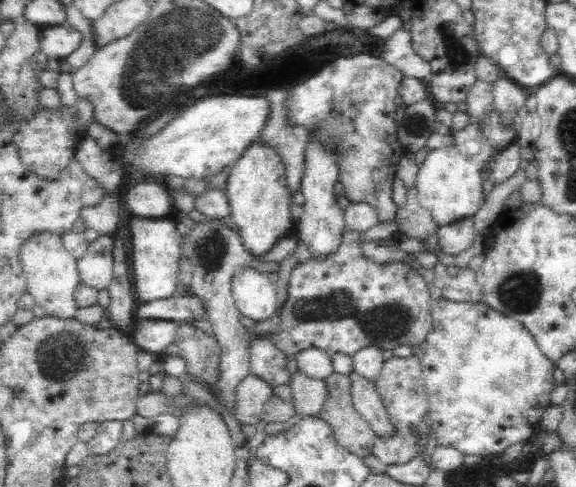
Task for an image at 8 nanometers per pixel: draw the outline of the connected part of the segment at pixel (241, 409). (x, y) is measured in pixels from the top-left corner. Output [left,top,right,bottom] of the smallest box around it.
[232,374,274,426]

